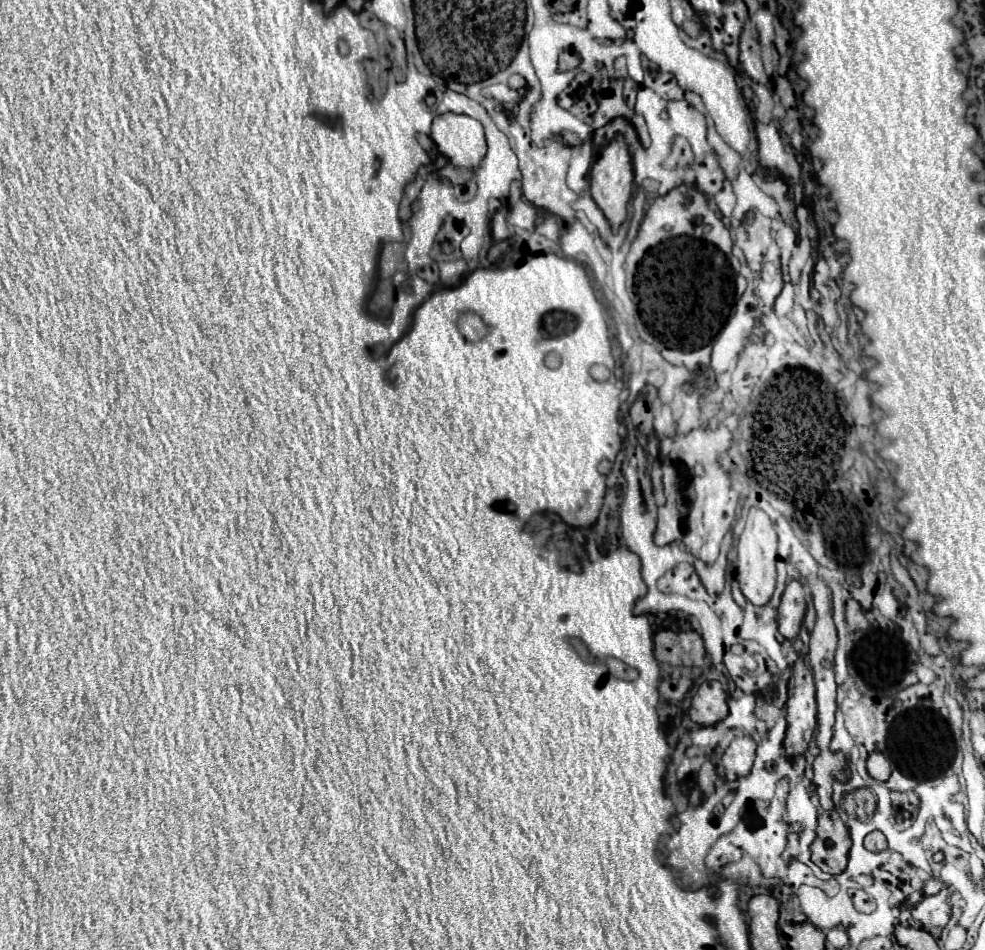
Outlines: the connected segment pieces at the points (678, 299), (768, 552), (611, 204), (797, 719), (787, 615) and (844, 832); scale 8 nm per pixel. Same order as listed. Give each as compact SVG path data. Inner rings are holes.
M682 183L676 189L670 189L666 195L656 197L648 207L644 221L638 229L636 239L630 245L630 253L626 257L626 267L634 267L634 291L638 295L640 317L646 329L656 337L664 339L664 345L670 349L692 351L700 349L714 341L724 323L728 321L732 307L736 303L736 277L738 277L738 261L732 257L732 237L720 225L720 219L708 205L708 197L696 187Z
M752 507L748 517L746 517L746 527L738 539L736 547L736 571L738 571L738 583L746 599L754 605L764 605L770 601L774 593L774 583L776 583L776 529L770 521L770 517L758 509Z
M614 135L610 143L602 147L600 157L594 161L590 171L590 189L596 205L604 211L606 219L612 223L612 231L618 231L620 223L626 219L626 203L632 195L632 157L622 135Z
M798 655L798 659L794 661L792 677L794 677L794 691L786 703L788 731L786 731L784 745L788 755L798 755L806 751L812 739L812 731L818 725L816 687L804 655Z
M794 579L786 585L778 607L778 631L786 639L794 639L798 635L804 611L806 611L806 593L802 583Z
M822 813L812 843L812 861L826 873L836 875L846 869L846 855L850 851L850 831L838 823L836 813Z

